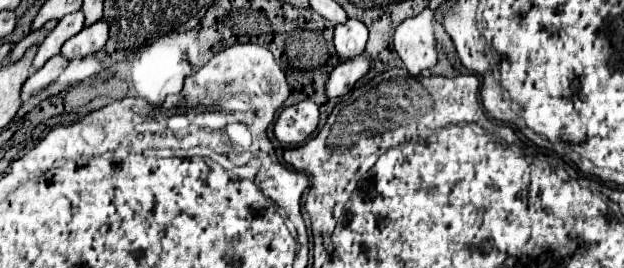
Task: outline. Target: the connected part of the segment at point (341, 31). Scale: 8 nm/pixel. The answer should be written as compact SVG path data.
M347 19L335 27L335 49L343 59L353 59L363 53L367 43L367 27L359 19Z

